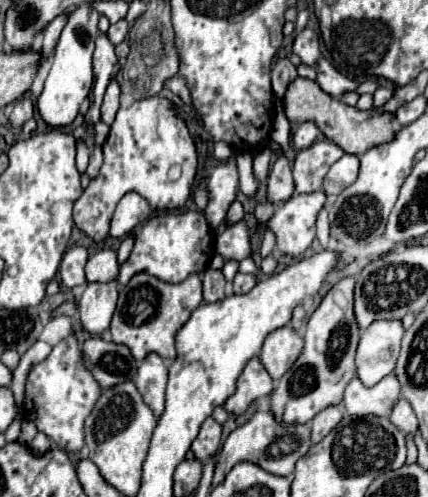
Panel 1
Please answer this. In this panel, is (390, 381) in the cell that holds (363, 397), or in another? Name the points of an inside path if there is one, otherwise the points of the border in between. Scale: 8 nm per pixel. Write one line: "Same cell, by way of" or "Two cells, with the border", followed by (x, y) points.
Same cell, by way of (376, 395)

